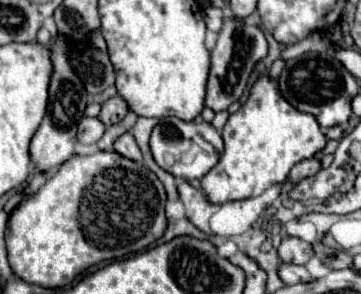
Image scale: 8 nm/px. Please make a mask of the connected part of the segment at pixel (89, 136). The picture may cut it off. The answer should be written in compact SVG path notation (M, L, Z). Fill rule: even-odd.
M84 117L78 123L78 141L80 143L98 143L98 139L104 135L106 125L98 117Z

